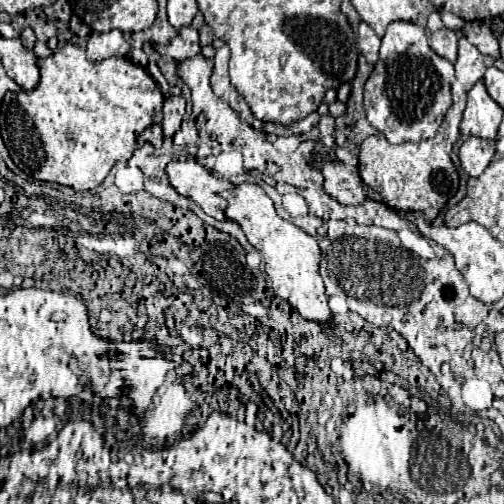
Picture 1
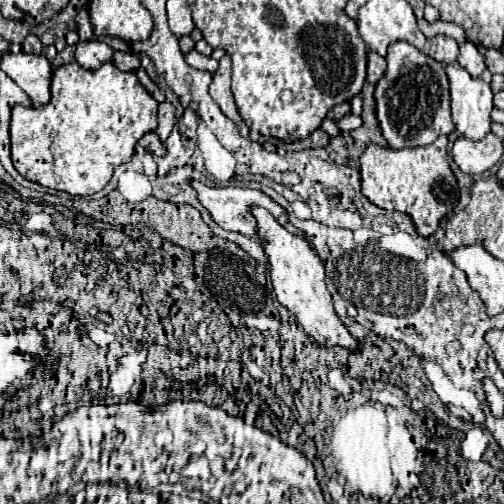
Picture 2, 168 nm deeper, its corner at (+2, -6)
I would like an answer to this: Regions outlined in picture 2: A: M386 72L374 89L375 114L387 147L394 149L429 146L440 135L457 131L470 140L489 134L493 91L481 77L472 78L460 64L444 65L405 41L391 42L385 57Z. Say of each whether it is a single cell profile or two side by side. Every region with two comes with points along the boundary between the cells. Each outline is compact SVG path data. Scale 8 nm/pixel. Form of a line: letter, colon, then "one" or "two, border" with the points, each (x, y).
A: two, border (445, 65), (450, 96), (450, 117), (455, 130)

